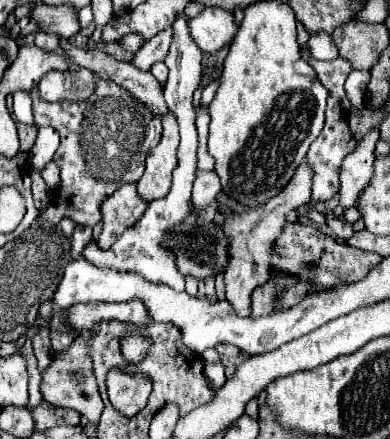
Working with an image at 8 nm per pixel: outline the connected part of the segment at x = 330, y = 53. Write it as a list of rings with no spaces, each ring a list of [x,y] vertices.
[[[324,34],[310,36],[308,46],[316,60],[336,60],[338,58],[338,48],[334,48],[332,36],[324,36]]]

